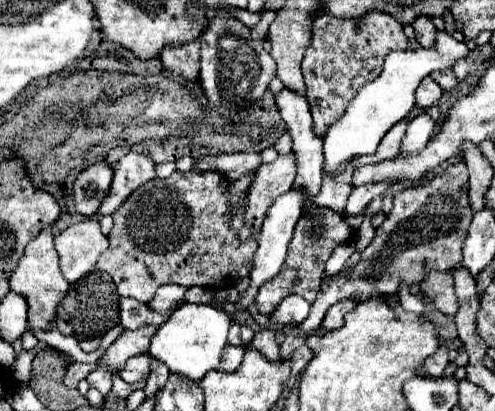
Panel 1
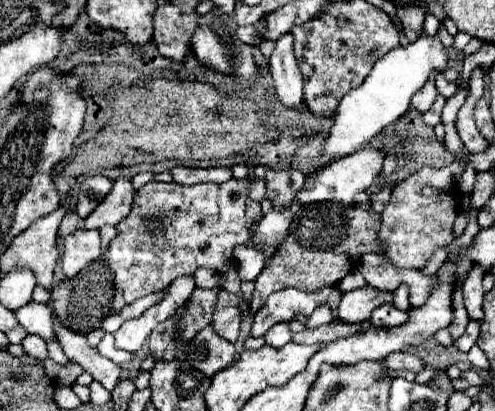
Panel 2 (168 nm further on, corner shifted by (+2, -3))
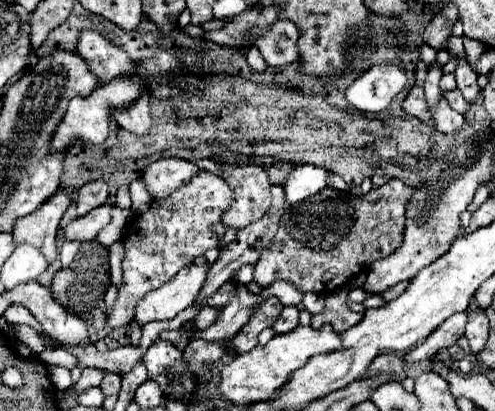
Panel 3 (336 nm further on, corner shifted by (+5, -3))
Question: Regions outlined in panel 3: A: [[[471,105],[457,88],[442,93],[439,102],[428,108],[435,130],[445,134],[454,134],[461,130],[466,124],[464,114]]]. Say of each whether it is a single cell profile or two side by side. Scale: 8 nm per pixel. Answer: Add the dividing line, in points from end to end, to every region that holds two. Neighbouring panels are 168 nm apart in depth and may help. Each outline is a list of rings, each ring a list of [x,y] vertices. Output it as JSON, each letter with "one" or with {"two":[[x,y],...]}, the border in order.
{"A":{"two":[[442,95],[443,99],[452,108],[463,114]]}}

